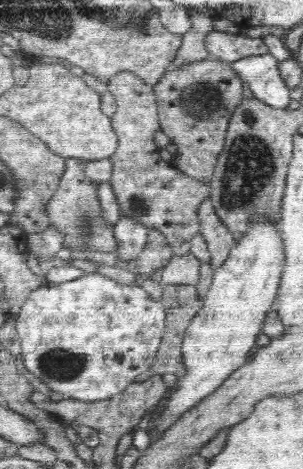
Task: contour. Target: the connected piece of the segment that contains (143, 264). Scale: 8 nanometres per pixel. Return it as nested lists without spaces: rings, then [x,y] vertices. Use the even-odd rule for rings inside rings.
[[[156,228],[149,230],[146,252],[138,255],[136,259],[135,273],[139,279],[146,279],[158,268],[163,268],[173,257],[168,240],[162,232]]]

